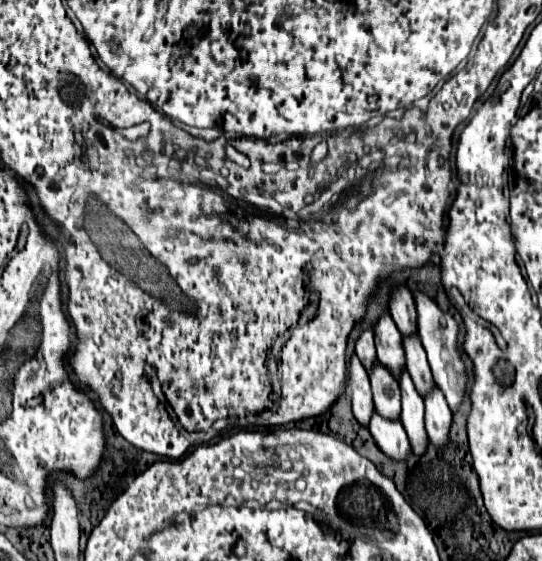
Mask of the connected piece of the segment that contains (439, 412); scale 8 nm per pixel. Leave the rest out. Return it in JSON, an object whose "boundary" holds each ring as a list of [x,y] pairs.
{"boundary":[[[433,386],[425,396],[425,428],[429,434],[429,440],[433,440],[437,446],[447,442],[449,426],[451,426],[451,410],[447,406],[447,400],[439,386]]]}

